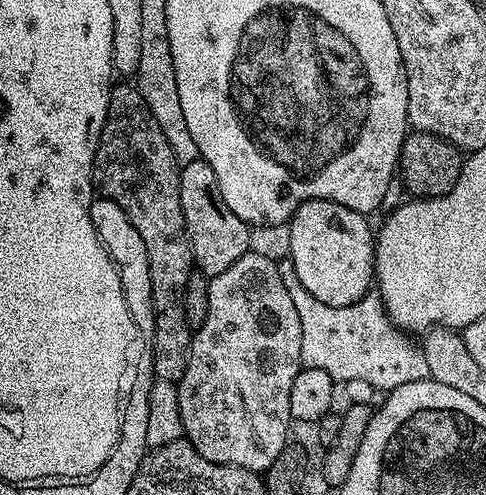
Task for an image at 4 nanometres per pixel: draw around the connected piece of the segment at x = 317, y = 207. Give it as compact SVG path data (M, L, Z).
M310 198L298 205L297 212L290 218L290 254L288 260L294 265L296 276L316 300L333 306L356 304L365 294L371 293L374 276L374 244L375 231L370 230L367 215L352 212L352 208L344 208L344 204L336 204L328 200Z

